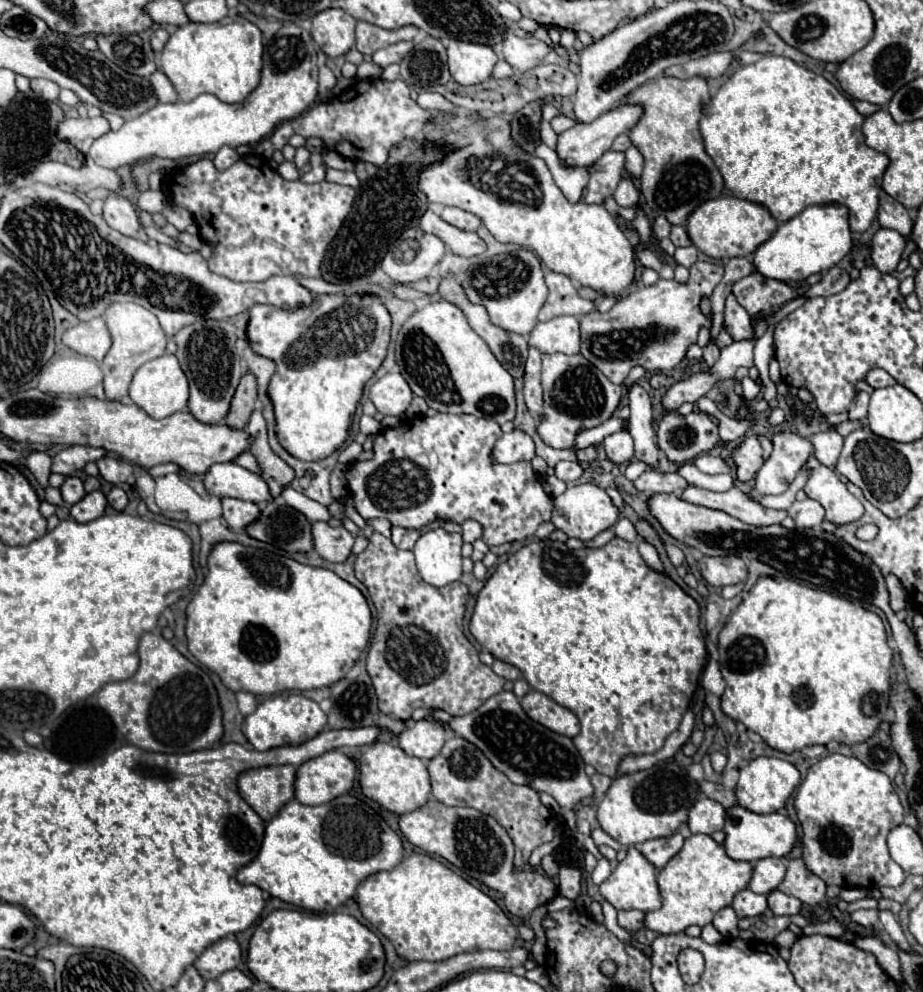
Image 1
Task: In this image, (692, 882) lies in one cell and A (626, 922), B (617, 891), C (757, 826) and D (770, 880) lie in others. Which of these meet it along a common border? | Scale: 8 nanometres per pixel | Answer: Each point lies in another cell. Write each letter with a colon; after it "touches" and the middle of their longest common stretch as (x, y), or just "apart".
A: touches (643, 919)
B: touches (658, 892)
C: touches (734, 858)
D: touches (750, 875)

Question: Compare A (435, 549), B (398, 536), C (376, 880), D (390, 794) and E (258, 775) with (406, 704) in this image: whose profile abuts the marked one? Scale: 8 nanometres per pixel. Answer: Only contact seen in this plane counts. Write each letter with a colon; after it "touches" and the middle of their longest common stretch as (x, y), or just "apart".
A: touches (425, 580)
B: touches (398, 547)
C: apart
D: apart
E: apart

